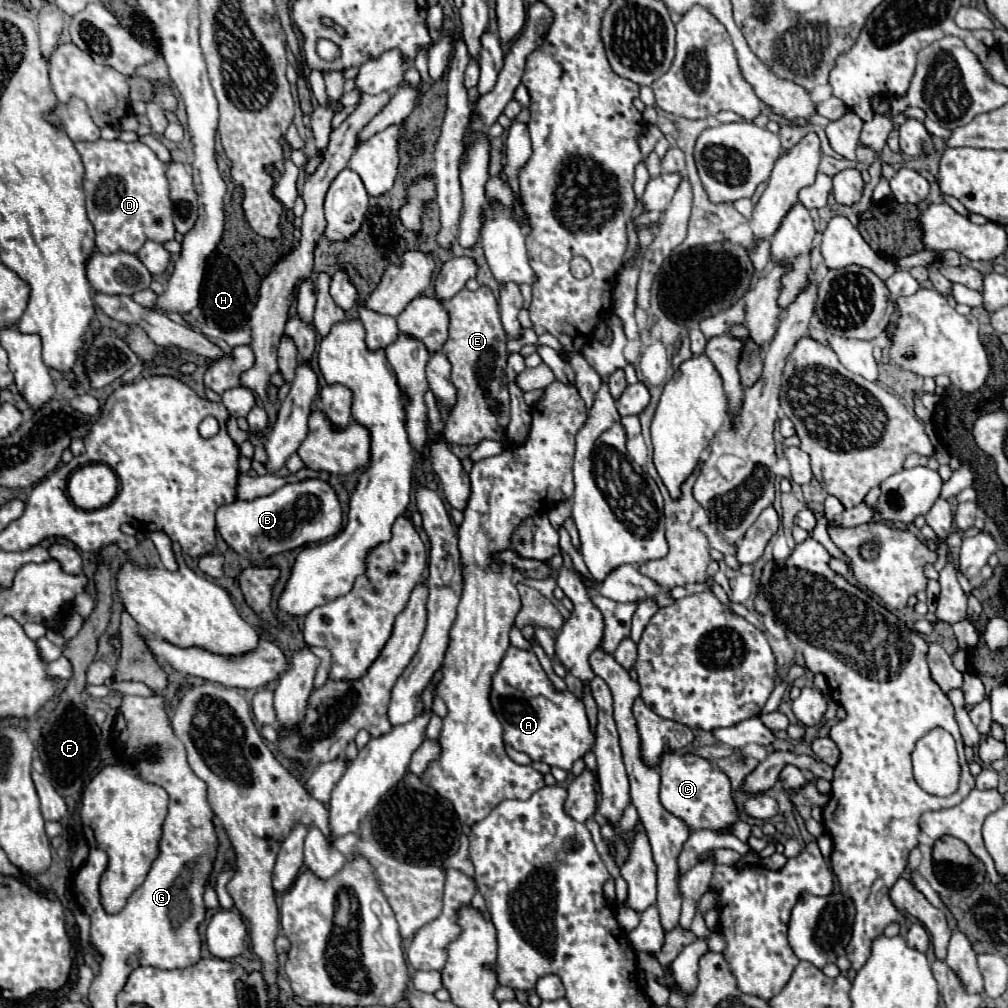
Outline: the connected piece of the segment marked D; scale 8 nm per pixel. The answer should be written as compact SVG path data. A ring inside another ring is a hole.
M95 140L95 142L77 142L75 144L83 166L85 166L85 178L83 178L83 190L87 196L87 216L95 228L95 246L103 254L111 252L131 252L137 254L137 250L143 246L145 240L155 240L159 244L175 238L175 226L171 218L171 202L169 202L169 184L165 178L167 166L155 156L155 152L145 146L143 142L121 142L121 140Z

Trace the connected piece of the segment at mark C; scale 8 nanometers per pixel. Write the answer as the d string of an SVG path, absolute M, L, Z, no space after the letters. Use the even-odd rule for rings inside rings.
M677 750L663 754L659 762L661 774L661 804L667 812L687 822L691 832L697 830L711 830L717 834L731 832L733 826L739 822L739 810L731 794L729 776L713 764L713 760L701 758L697 754L681 754Z

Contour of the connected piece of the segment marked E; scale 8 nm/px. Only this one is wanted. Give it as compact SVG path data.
M487 286L471 292L463 288L451 300L445 302L451 316L449 338L443 344L443 352L451 362L451 382L457 388L457 402L445 426L445 440L449 444L477 444L485 438L501 440L505 426L509 424L509 390L503 380L507 362L507 334L499 320L499 306L493 292Z

